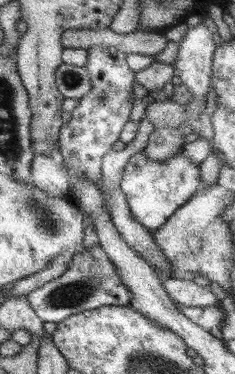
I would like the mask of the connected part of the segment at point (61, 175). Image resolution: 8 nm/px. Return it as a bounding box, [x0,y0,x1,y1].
[30,155,73,199]

